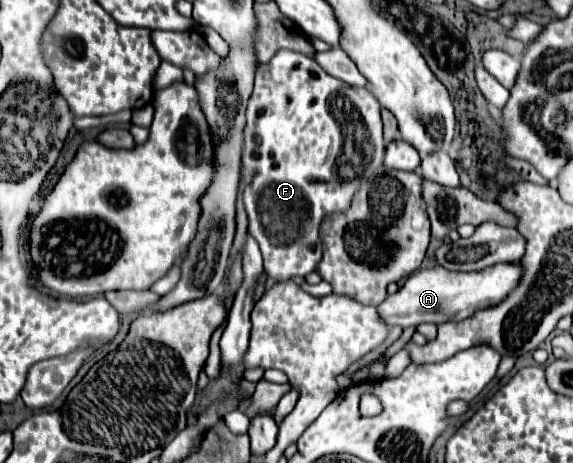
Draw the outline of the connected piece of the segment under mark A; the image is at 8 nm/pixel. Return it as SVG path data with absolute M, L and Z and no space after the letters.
M499 263L493 267L487 267L483 271L449 271L443 267L425 269L419 273L413 273L405 285L395 293L389 295L379 305L379 317L389 327L411 327L421 323L445 323L445 321L463 321L465 317L471 317L479 309L487 309L491 305L497 305L503 301L519 283L521 279L521 267L517 263Z

